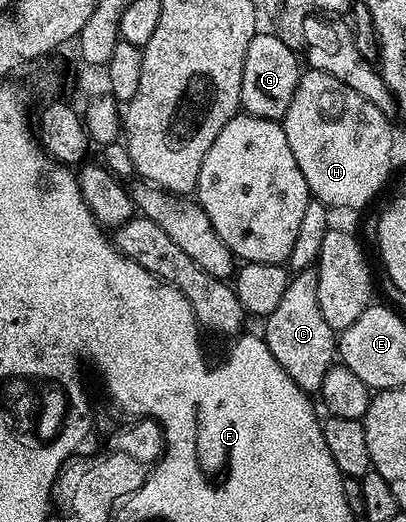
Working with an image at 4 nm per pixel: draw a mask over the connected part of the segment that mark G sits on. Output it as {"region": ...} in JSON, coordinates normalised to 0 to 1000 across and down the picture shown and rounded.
{"region":[[[638,61],[626,67],[621,84],[611,84],[611,100],[601,107],[601,138],[596,140],[594,209],[623,226],[670,226],[690,230],[709,215],[709,199],[719,199],[719,184],[734,167],[739,132],[727,98],[682,63]]]}

